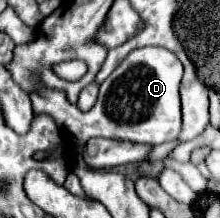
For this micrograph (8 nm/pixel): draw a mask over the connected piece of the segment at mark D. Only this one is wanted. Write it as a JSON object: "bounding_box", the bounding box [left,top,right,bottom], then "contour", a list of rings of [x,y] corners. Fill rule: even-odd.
{"bounding_box":[29,47,183,145],"contour":[[[141,47],[131,51],[123,59],[123,63],[101,83],[95,107],[85,113],[71,105],[65,95],[55,89],[41,89],[39,93],[31,93],[29,97],[35,113],[51,115],[59,129],[63,129],[79,145],[83,145],[91,137],[157,145],[173,141],[181,131],[181,77],[183,65],[171,51],[163,47]]]}

